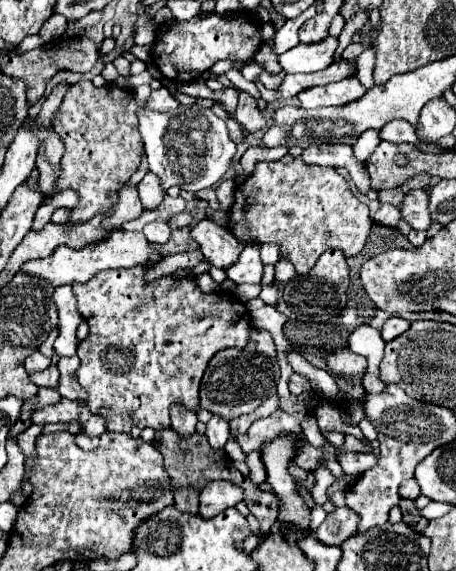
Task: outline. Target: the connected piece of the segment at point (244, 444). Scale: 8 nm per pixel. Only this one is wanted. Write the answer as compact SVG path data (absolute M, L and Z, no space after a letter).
M273 412L267 418L255 420L245 434L231 434L231 436L241 446L241 450L247 454L251 450L259 450L263 442L269 442L281 434L299 434L301 436L303 418L305 418L305 412L297 412L297 414Z

